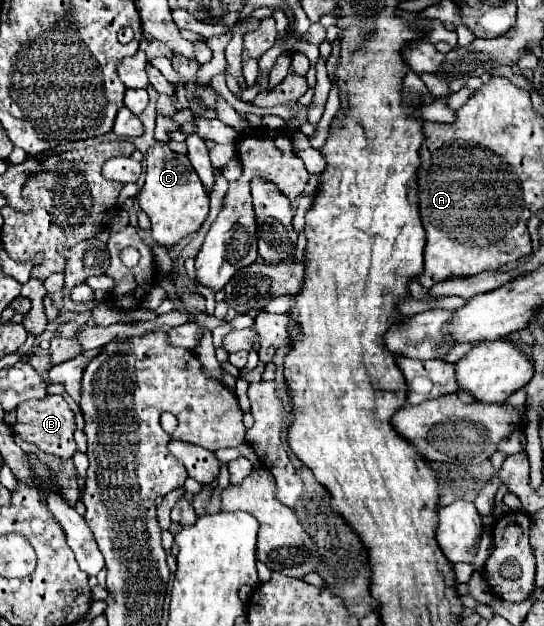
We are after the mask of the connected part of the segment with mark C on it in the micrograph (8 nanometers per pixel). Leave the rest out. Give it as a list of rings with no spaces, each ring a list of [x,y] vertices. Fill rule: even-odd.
[[[157,142],[153,148],[149,148],[145,160],[147,178],[141,192],[137,194],[137,202],[141,210],[147,212],[147,216],[151,218],[153,240],[163,248],[171,248],[187,238],[191,232],[197,232],[199,226],[205,222],[209,214],[209,194],[201,184],[197,172],[191,168],[187,156],[171,152],[167,144]]]

